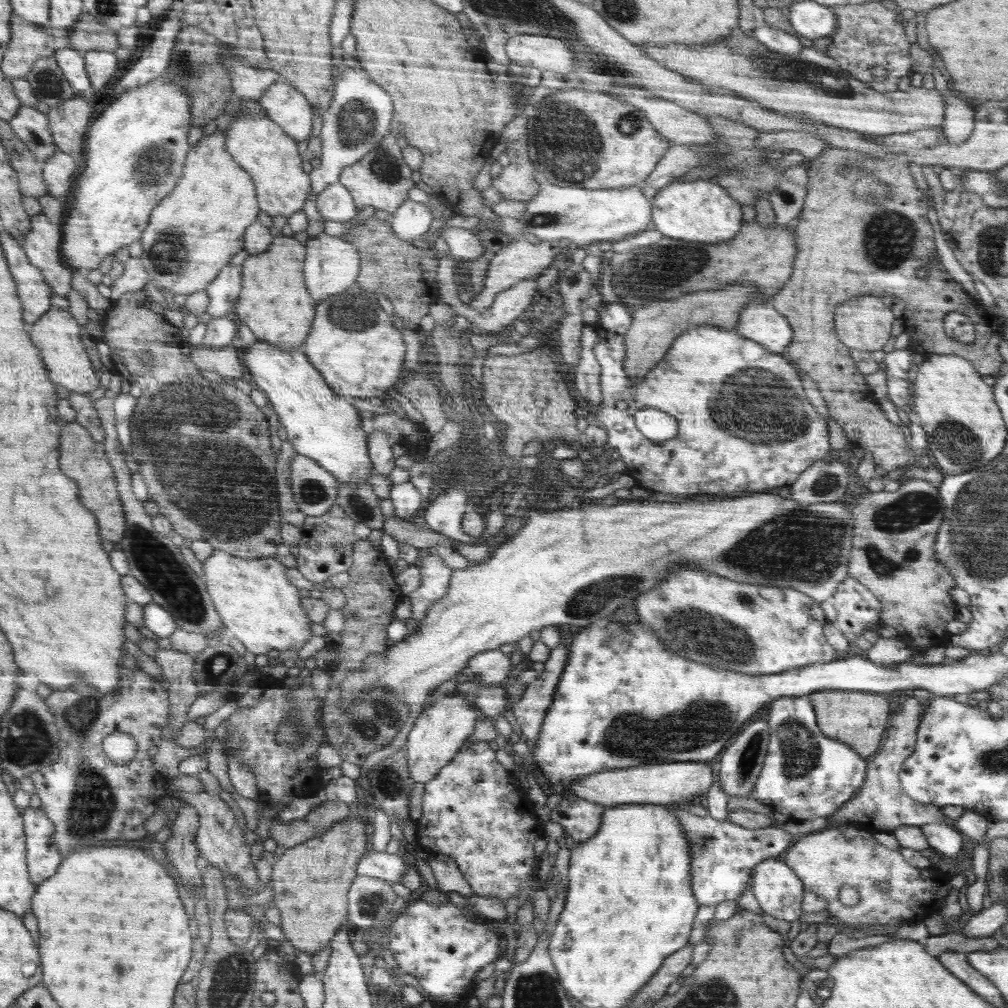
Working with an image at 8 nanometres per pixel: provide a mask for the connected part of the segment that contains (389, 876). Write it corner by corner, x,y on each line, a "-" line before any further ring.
373,850
362,856
356,865
357,877
366,876
384,880
388,883
401,883
408,868
397,854

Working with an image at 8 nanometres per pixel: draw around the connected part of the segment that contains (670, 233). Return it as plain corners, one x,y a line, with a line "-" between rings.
712,180
673,181
658,190
652,202
655,203
651,228
666,237
716,244
736,238
743,228
741,204

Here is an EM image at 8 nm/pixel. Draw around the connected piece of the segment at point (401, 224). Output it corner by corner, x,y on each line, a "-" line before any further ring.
408,199
390,216
389,223
396,236
412,242
424,236
435,217
426,204

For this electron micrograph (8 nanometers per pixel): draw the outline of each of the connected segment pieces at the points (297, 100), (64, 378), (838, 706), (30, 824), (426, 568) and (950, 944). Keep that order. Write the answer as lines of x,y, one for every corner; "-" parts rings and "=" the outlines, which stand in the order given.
278,80
258,100
269,119
297,141
310,139
316,130
316,108
286,80
=
54,307
48,314
44,314
41,320
30,328
33,342
40,347
44,361
47,362
48,370
51,371
52,380
61,384
70,391
88,395
102,387
100,376
90,360
90,354
82,342
82,328
78,320
68,309
=
822,689
806,697
815,706
815,714
820,714
820,730
829,738
838,739
848,748
852,747
860,756
867,758
880,748
882,732
890,716
890,704
880,693
855,690
=
30,808
23,818
27,830
28,862
32,881
38,887
58,874
66,856
60,854
63,851
56,842
55,823
41,808
=
431,554
422,558
422,566
419,570
422,577
419,588
404,597
411,604
414,620
422,621
430,605
446,595
454,570
440,556
=
961,932
944,933
943,935
932,935
924,940
923,946
936,957
944,952
969,953
974,951
994,951
1000,945
994,937
966,938

